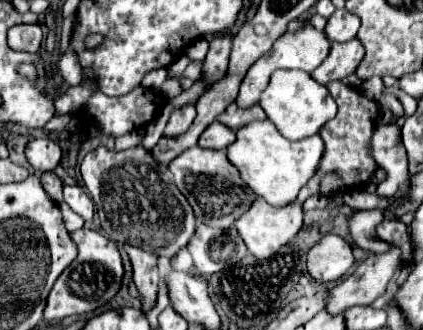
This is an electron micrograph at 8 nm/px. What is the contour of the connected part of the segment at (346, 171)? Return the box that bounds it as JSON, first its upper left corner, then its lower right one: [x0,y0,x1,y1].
[297,82,379,202]

